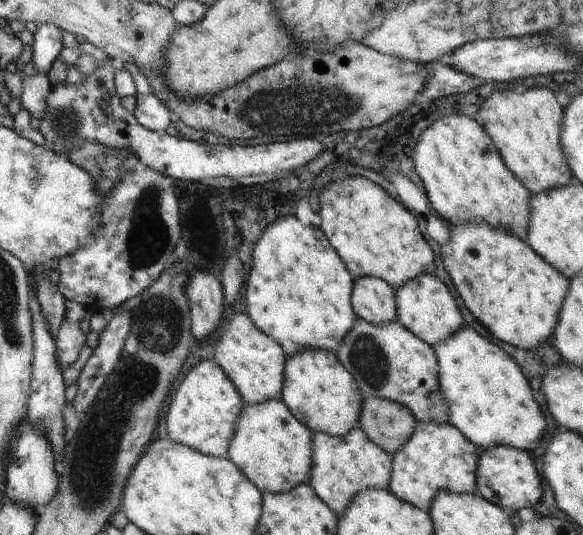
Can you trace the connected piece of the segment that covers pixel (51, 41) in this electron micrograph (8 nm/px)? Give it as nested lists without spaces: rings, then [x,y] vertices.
[[[38,24],[32,42],[32,62],[39,74],[47,74],[64,48],[62,29],[55,24]]]

